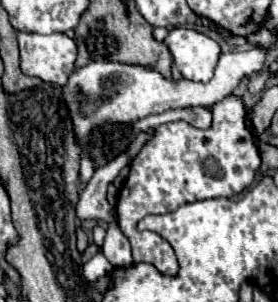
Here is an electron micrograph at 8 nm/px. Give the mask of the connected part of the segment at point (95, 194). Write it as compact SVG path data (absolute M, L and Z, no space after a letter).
M139 132L135 136L135 140L127 146L127 150L123 154L119 154L117 158L113 158L111 162L107 162L105 166L95 168L95 174L91 176L91 180L87 182L85 190L81 192L79 204L77 204L77 216L79 218L93 218L93 220L103 220L103 222L115 222L115 210L113 206L107 202L105 192L107 186L119 176L119 172L127 166L127 162L131 158L135 158L139 154L139 150L153 138L151 132Z

